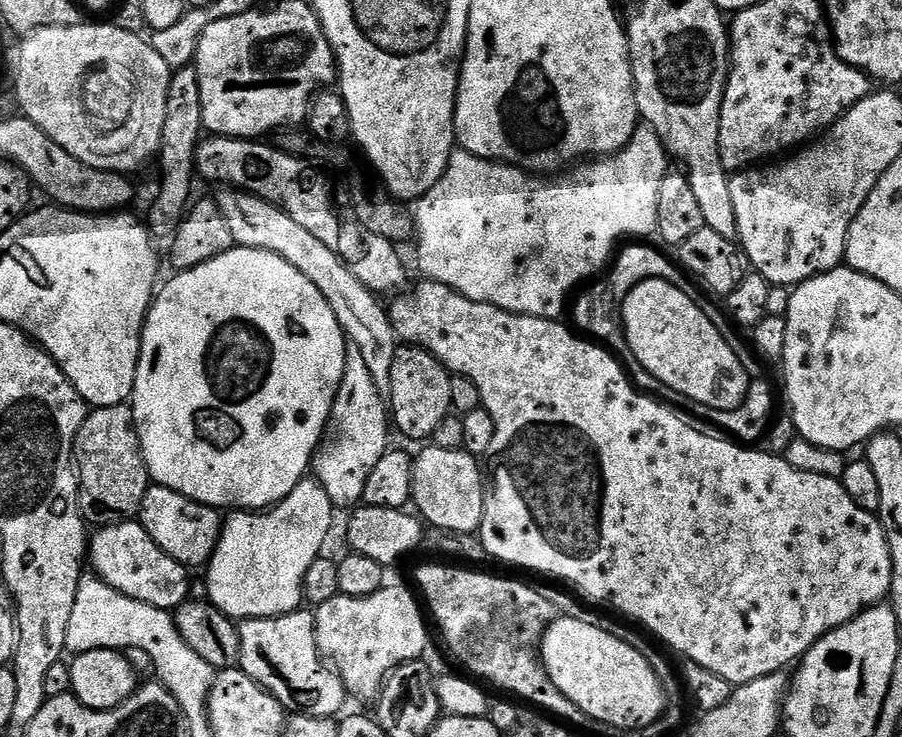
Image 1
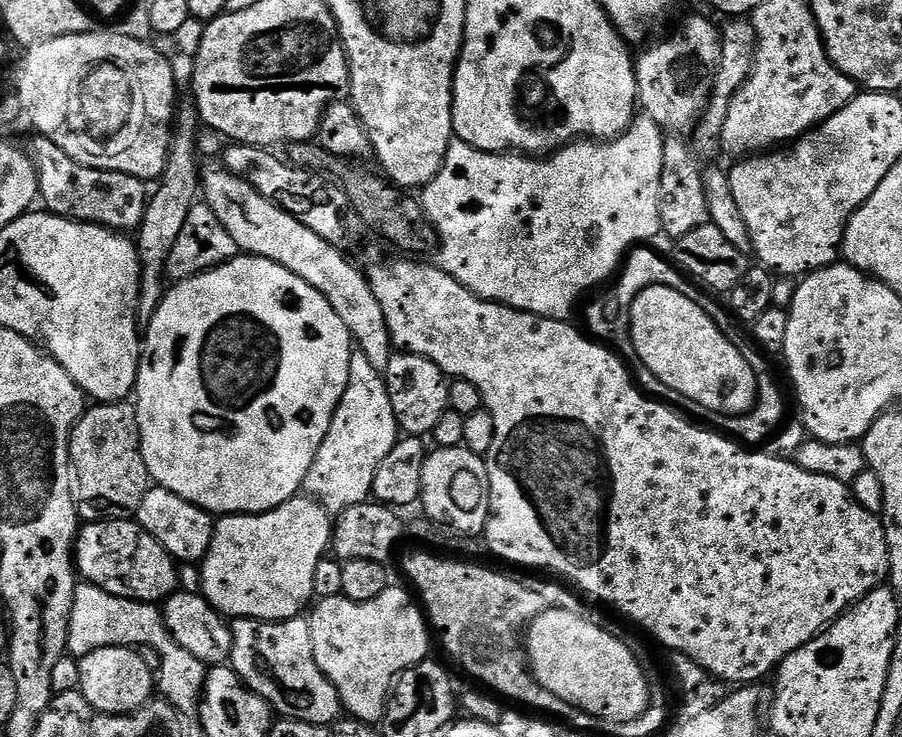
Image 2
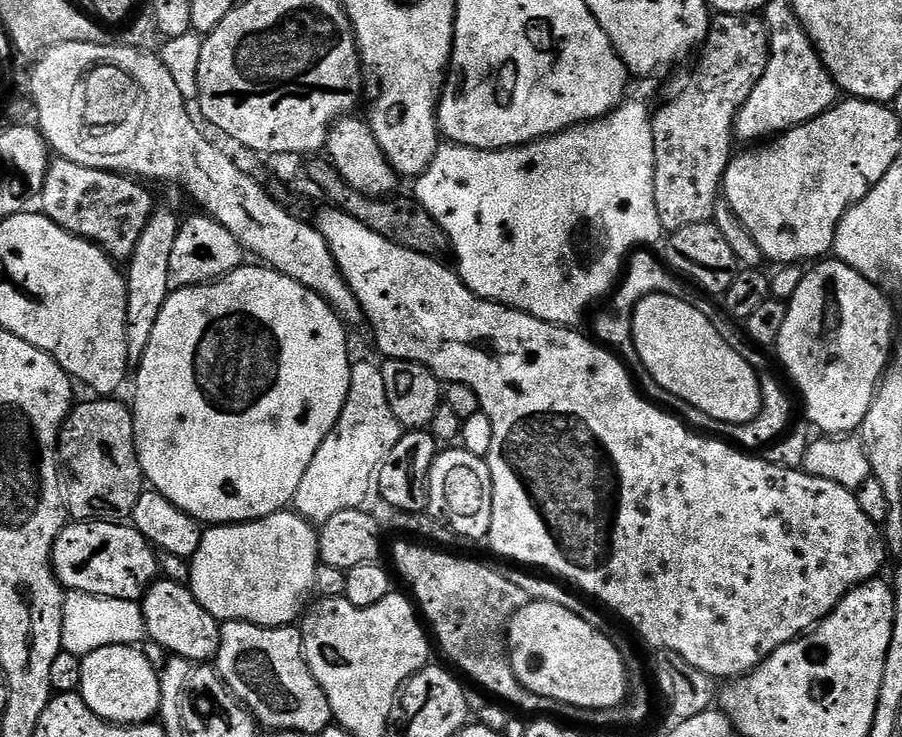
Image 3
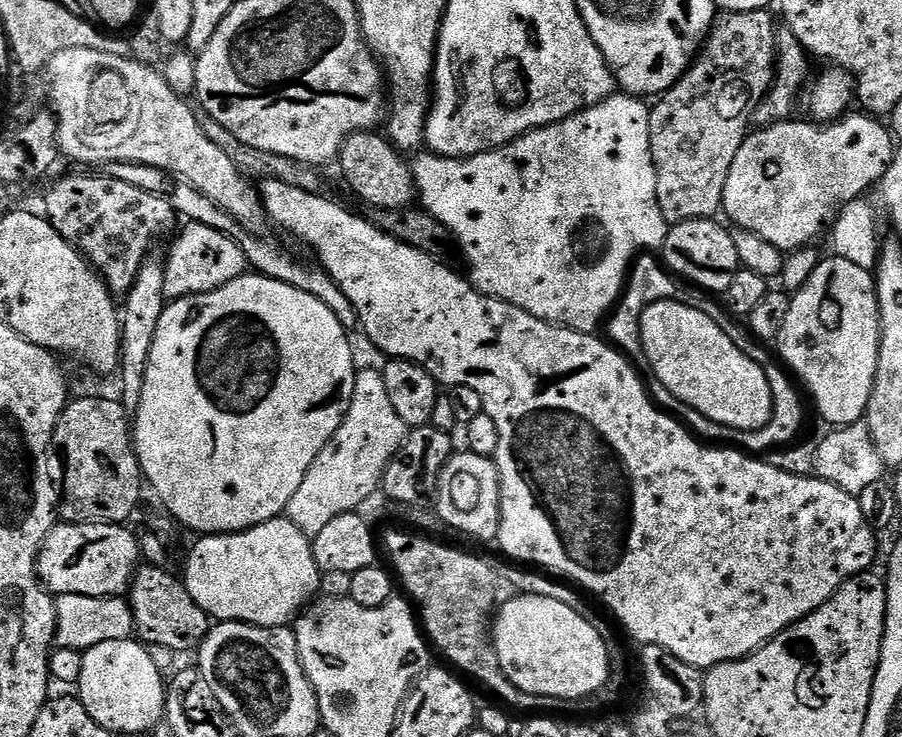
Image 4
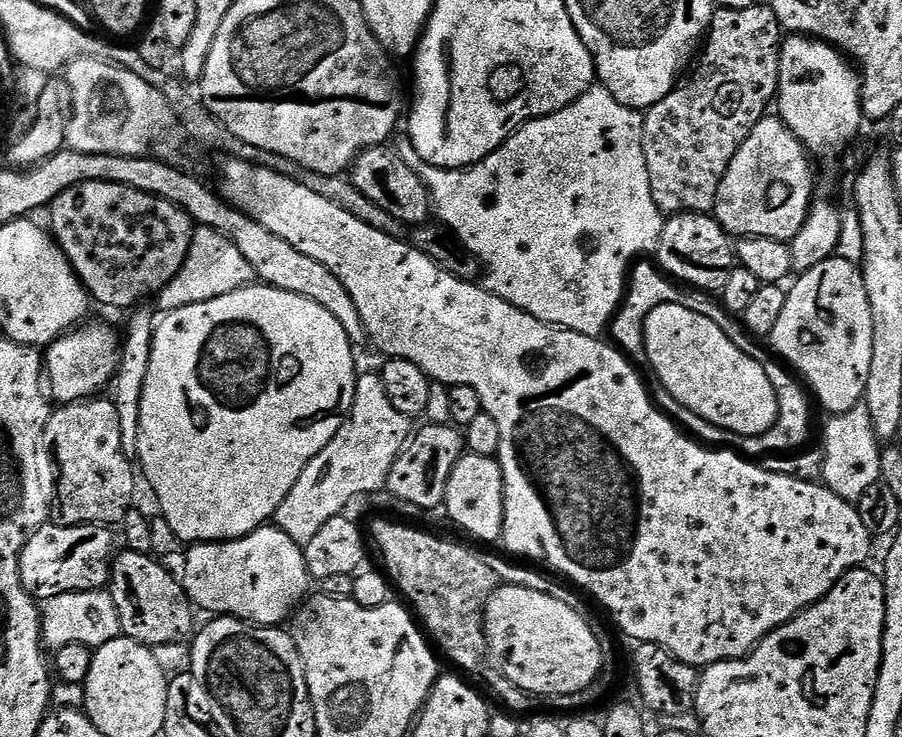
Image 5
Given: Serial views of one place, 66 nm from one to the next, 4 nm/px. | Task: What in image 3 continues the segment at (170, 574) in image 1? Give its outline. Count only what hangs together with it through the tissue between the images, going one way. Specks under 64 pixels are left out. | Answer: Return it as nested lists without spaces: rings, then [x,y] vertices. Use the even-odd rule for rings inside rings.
[[[85,520],[65,523],[54,542],[52,568],[69,593],[85,592],[106,599],[140,602],[161,575],[156,556],[157,549],[131,523]]]

